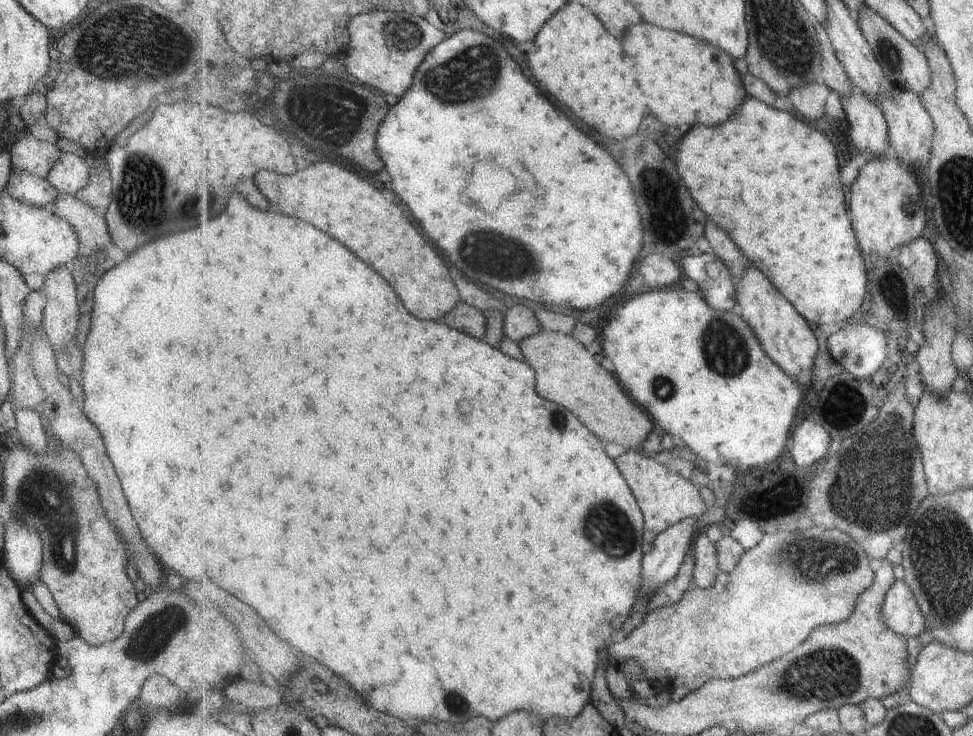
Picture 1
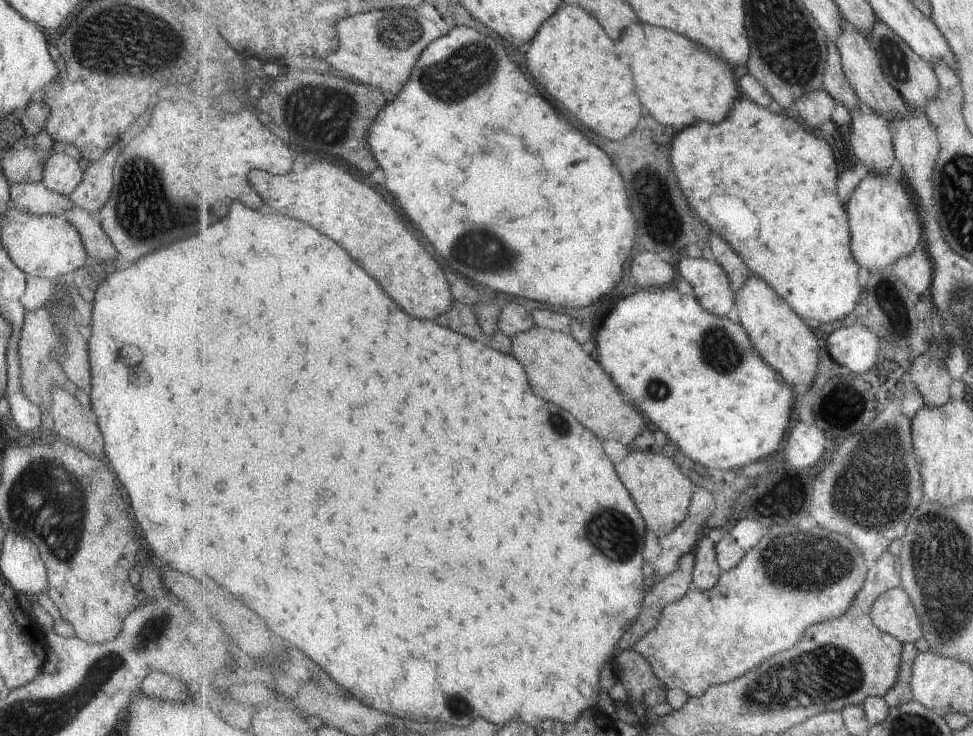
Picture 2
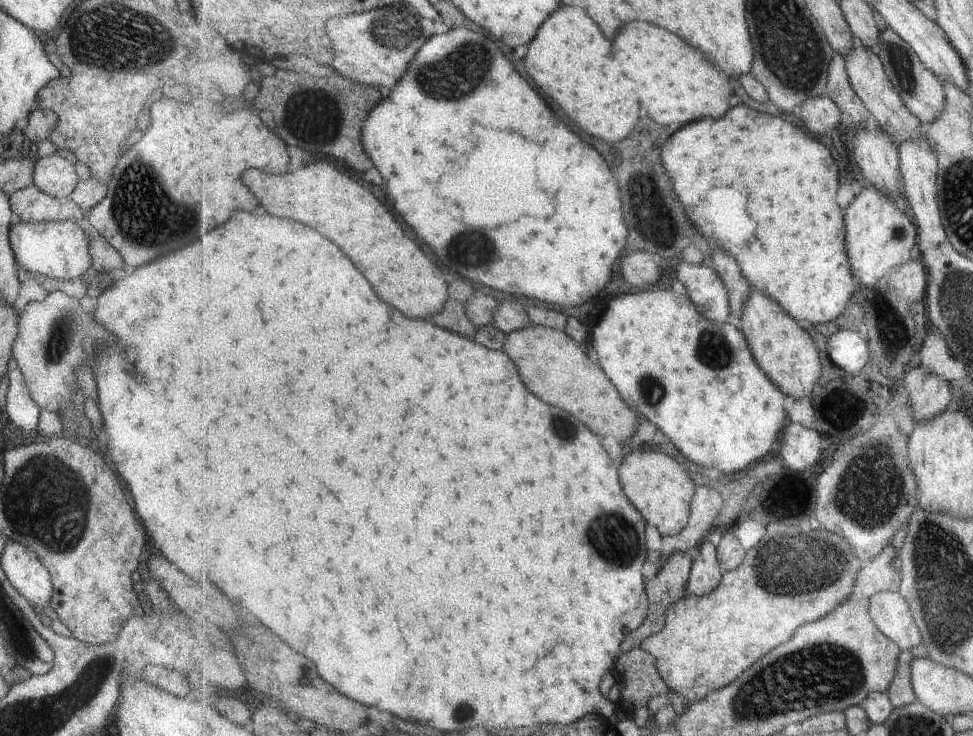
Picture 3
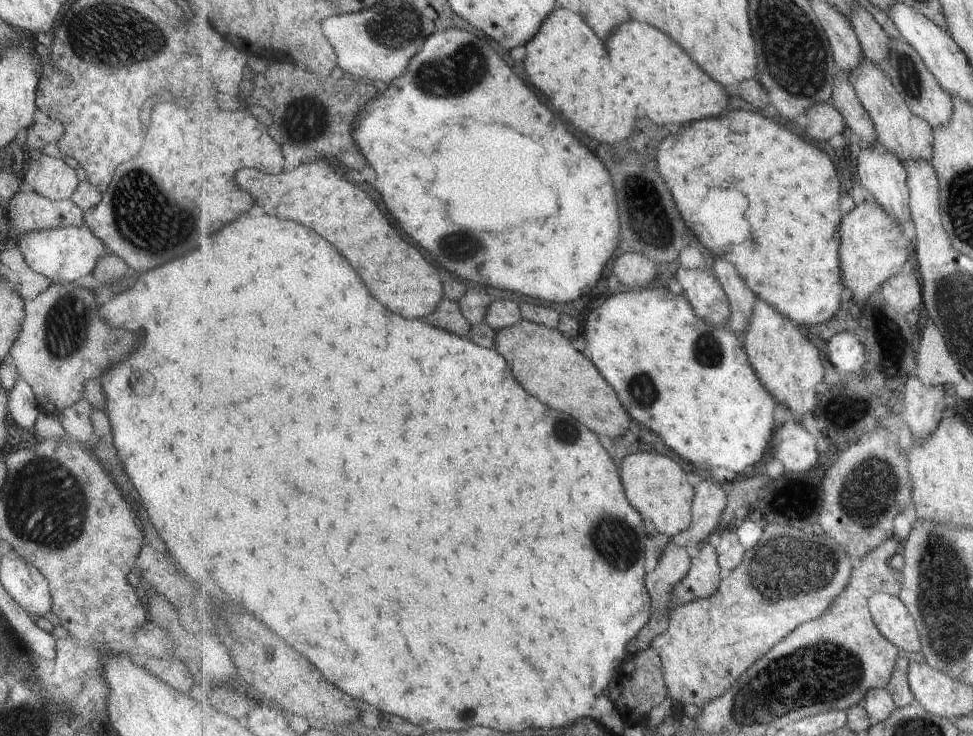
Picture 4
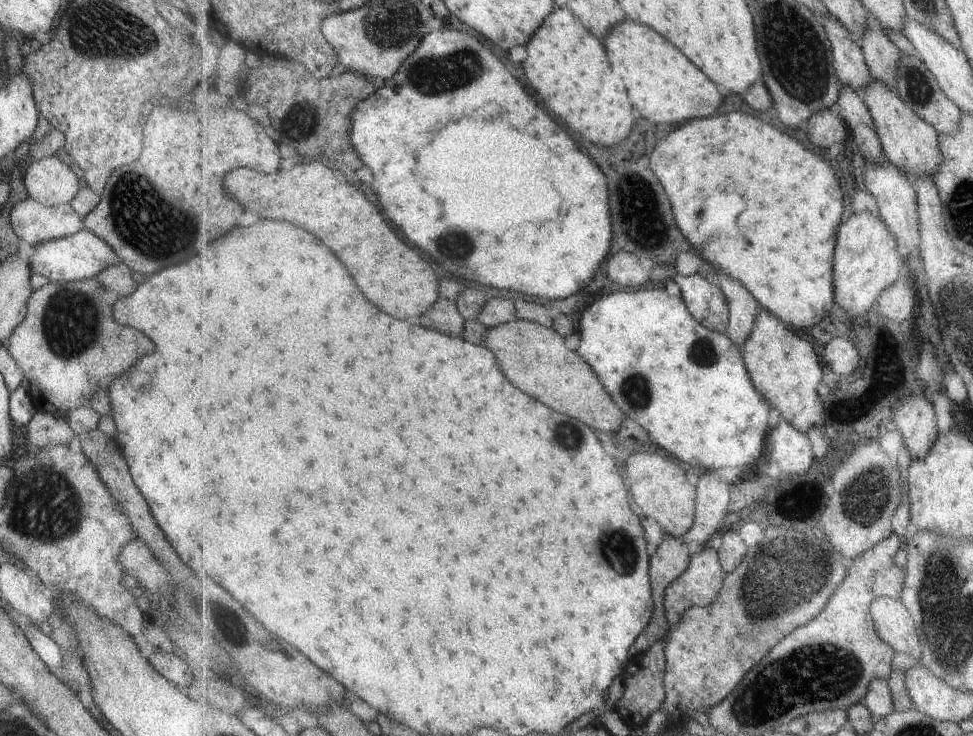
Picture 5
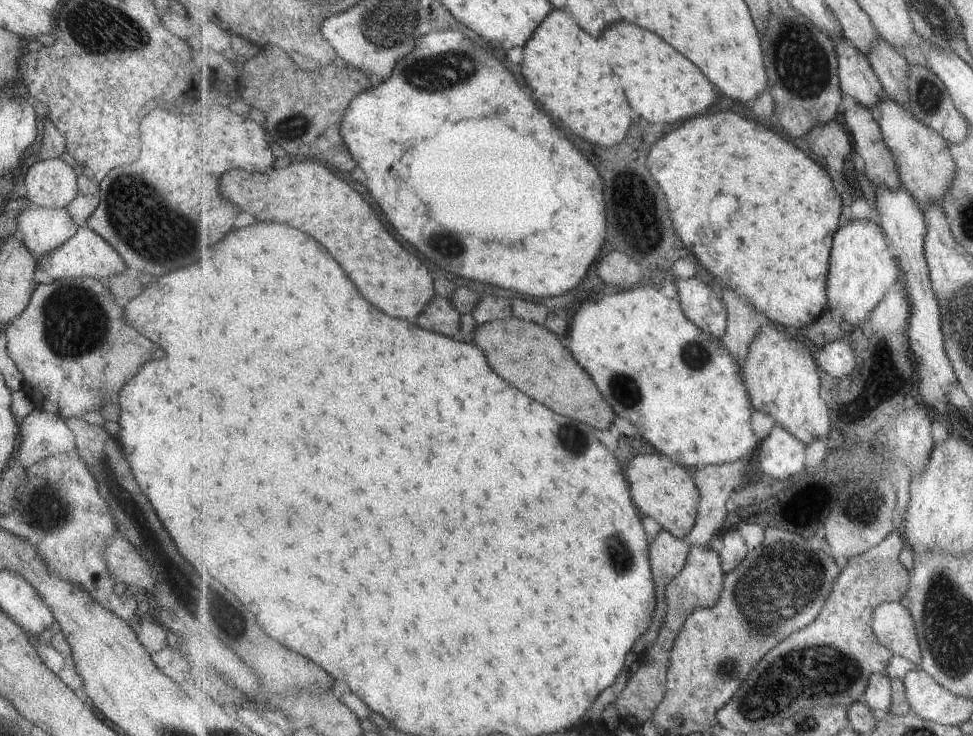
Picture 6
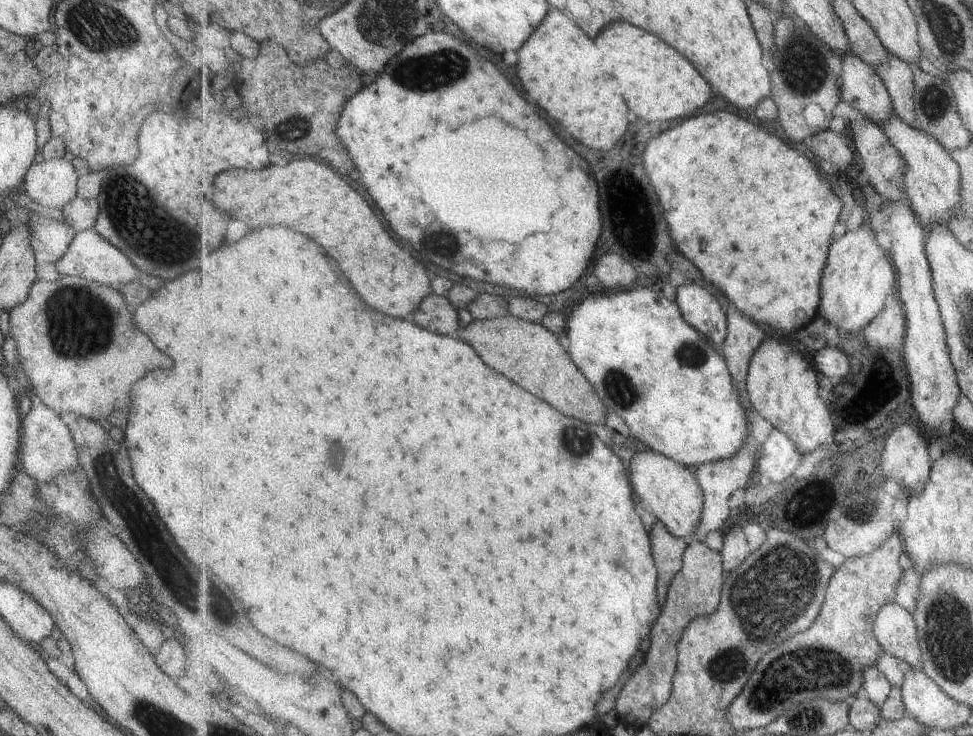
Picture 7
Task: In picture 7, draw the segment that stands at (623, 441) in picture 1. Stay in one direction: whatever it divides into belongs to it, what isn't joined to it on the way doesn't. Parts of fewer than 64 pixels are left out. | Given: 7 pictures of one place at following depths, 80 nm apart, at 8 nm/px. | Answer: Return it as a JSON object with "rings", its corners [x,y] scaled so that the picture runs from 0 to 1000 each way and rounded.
{"rings":[[[521,428],[515,432],[490,433],[483,442],[475,443],[473,457],[476,465],[486,470],[494,481],[496,492],[503,492],[503,497],[515,503],[515,508],[527,514],[546,535],[560,541],[579,563],[605,576],[622,576],[622,549],[614,538],[600,504],[587,486],[581,463],[560,442]]]}

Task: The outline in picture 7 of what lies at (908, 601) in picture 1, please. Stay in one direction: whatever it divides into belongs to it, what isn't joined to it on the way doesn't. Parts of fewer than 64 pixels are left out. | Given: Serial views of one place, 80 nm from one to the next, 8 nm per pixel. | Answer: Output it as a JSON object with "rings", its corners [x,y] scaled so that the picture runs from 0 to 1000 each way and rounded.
{"rings":[[[921,818],[910,822],[901,836],[899,851],[900,865],[905,874],[908,886],[933,899],[938,909],[949,912],[950,889],[946,876],[943,848],[941,840],[933,829],[930,829],[930,825],[924,823]]]}

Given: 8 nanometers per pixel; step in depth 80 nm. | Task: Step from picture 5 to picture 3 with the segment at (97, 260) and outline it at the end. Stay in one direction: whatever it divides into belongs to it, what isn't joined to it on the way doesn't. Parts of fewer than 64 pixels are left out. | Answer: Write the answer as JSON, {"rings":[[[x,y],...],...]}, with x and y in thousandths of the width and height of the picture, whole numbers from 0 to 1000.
{"rings":[[[75,299],[20,303],[10,307],[9,332],[17,357],[27,368],[69,382],[94,365],[90,323],[86,310]]]}

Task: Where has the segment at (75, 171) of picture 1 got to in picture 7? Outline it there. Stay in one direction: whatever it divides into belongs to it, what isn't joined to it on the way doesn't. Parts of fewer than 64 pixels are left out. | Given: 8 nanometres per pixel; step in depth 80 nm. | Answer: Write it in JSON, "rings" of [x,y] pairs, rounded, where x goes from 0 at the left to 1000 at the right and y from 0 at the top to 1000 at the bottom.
{"rings":[[[54,216],[34,221],[25,236],[25,262],[40,280],[63,284],[77,262],[79,239],[72,220]]]}

